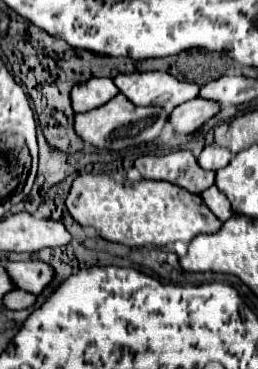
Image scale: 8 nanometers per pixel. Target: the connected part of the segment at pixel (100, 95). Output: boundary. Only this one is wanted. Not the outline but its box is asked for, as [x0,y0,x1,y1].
[72,77,118,113]

